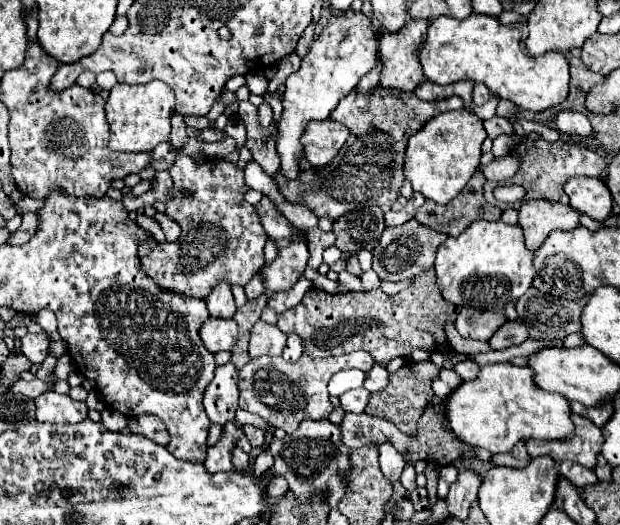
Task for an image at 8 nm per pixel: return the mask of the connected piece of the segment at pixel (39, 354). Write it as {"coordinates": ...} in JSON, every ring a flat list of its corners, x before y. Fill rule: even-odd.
{"coordinates":[[41,331,37,335,27,333,21,339,21,351,27,355,27,359,31,363,43,363,49,353,49,335,45,331]]}

